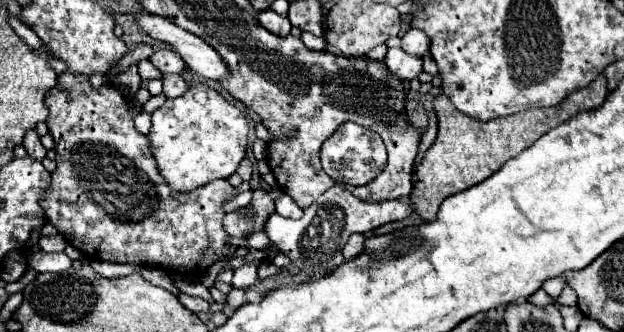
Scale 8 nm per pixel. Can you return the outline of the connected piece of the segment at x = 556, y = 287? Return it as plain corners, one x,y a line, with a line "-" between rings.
554,277
554,279
548,279
544,285
542,285
542,289
550,295
550,297
558,297
560,293
562,293
562,289
566,287
566,281
564,281
564,277

